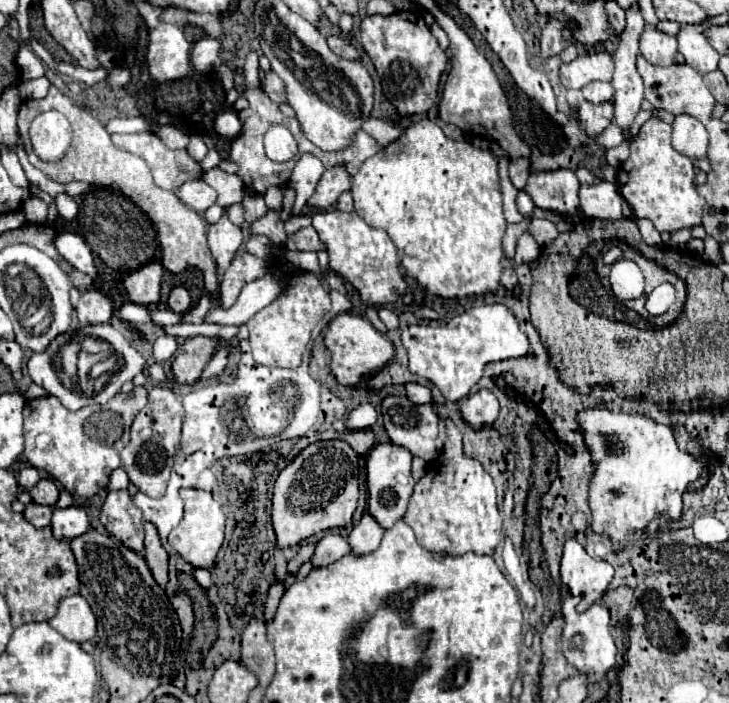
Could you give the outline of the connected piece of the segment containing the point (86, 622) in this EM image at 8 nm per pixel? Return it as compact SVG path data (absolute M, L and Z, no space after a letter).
M82 595L64 597L58 605L58 613L48 623L68 641L84 643L96 637L96 617Z

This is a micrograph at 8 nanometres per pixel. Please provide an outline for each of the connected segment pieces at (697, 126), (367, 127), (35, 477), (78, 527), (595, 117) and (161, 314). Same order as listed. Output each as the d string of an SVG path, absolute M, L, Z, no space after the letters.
M686 113L676 115L676 119L672 123L672 129L674 129L672 131L672 147L678 153L682 153L690 159L706 157L708 131L698 119L694 119Z
M370 117L370 119L366 119L362 123L362 131L366 131L368 135L372 135L382 147L386 147L388 143L392 143L392 139L398 139L398 135L402 133L400 127L394 127L390 123L386 123L382 119L374 119L374 117Z
M24 467L24 469L20 471L20 475L18 475L18 483L20 483L20 487L26 489L26 491L30 491L38 481L40 481L40 473L38 473L38 469L34 469L34 467Z
M66 507L54 509L52 515L52 531L56 539L74 539L86 533L90 527L90 519L82 507Z
M582 101L578 105L578 119L582 129L588 133L588 137L600 135L612 123L612 117L614 117L612 101L604 101L604 103Z
M148 309L150 317L152 317L152 323L158 325L158 327L166 327L166 325L174 325L180 321L182 315L174 313L174 311L168 311L168 309Z

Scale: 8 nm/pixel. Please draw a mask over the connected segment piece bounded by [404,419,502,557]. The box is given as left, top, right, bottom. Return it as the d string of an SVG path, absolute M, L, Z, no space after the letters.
M446 419L446 443L442 449L442 455L434 465L426 469L426 475L416 483L414 495L410 499L408 511L404 515L404 521L414 529L418 543L432 551L432 553L446 553L452 557L464 555L464 553L476 553L476 555L492 555L496 545L502 539L502 517L496 505L496 487L492 477L484 471L480 461L470 459L462 453L462 435L452 423L452 419Z

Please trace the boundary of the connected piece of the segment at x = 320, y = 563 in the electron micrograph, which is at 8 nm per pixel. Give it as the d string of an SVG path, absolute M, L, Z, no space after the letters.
M328 533L316 543L310 563L312 563L312 567L326 567L348 553L350 553L350 547L348 547L346 539L340 537L338 533Z

